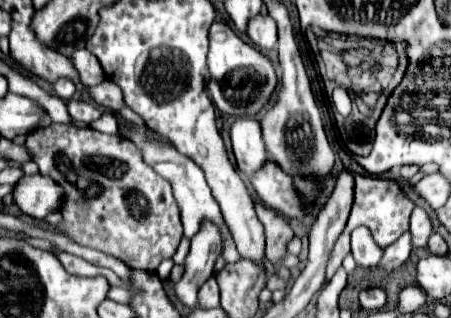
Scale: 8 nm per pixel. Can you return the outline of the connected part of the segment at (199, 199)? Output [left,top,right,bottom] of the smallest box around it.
[128,128,240,264]

